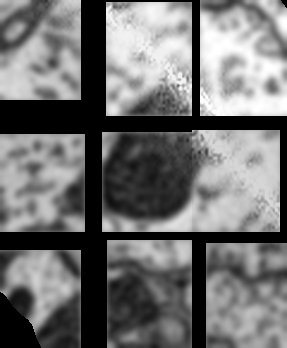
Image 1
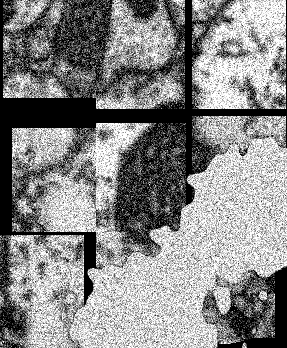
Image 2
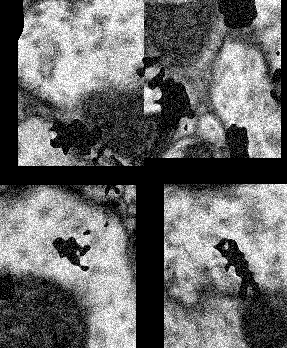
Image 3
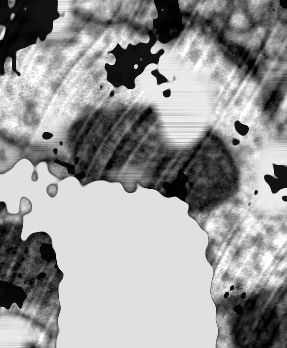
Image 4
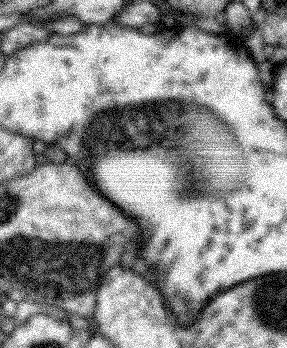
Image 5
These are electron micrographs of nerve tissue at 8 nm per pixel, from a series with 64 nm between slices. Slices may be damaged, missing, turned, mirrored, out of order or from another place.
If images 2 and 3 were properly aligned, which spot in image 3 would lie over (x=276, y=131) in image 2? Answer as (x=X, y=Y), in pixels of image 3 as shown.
(x=129, y=20)

